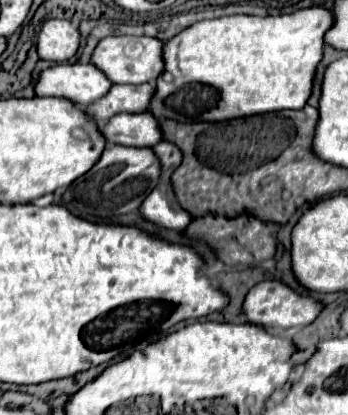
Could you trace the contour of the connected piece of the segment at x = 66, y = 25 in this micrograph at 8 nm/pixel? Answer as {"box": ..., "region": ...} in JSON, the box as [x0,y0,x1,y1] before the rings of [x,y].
{"box":[38,19,80,63],"region":[[[50,19],[38,33],[38,55],[54,63],[64,63],[76,55],[80,47],[80,31],[70,21]]]}

